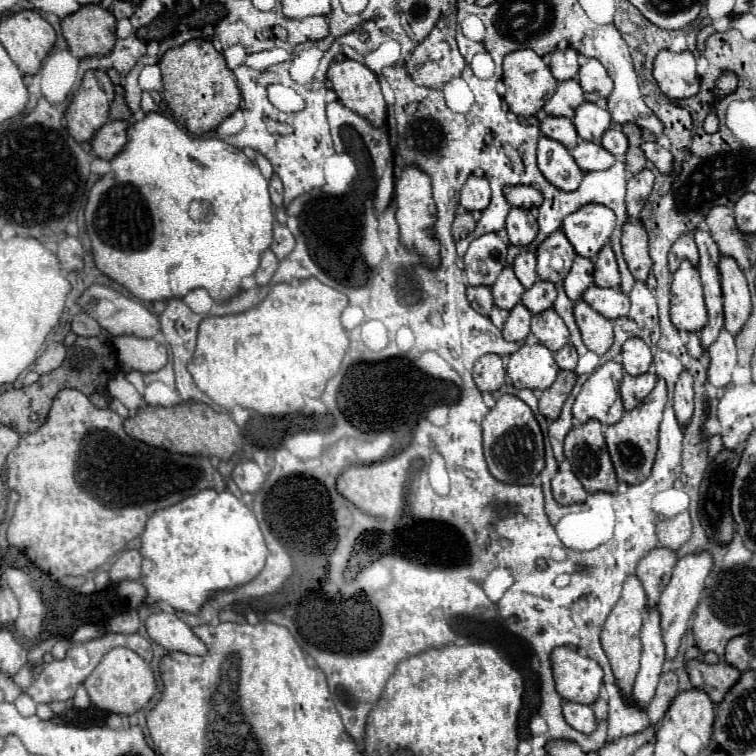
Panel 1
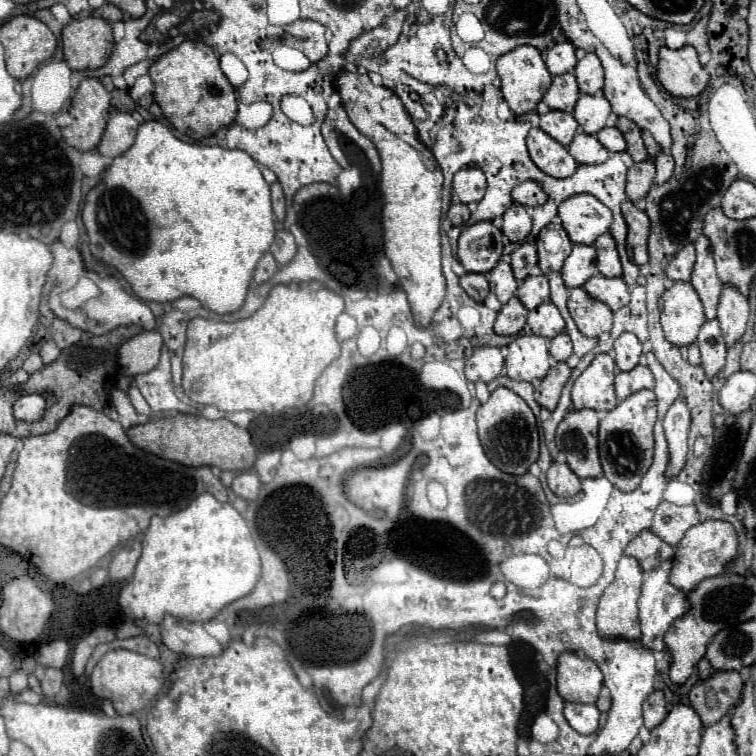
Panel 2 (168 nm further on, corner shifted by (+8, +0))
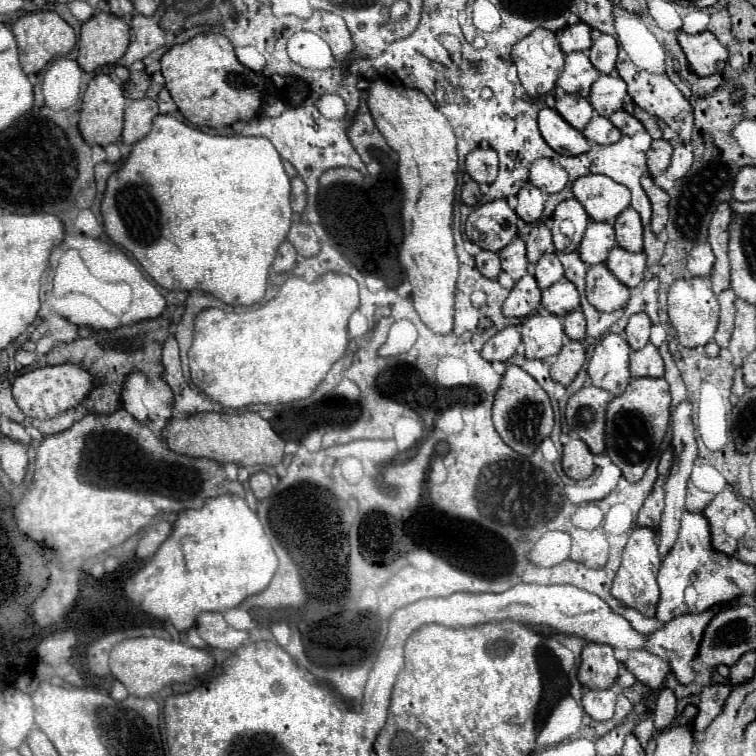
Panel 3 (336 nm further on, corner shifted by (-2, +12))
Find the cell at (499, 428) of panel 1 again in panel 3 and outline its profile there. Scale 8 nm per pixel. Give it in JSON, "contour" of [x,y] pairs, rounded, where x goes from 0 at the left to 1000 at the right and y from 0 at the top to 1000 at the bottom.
{"contour":[[[671,481],[663,511],[657,516],[652,534],[652,561],[665,585],[692,603],[705,601],[705,595],[718,585],[718,579],[724,579],[731,569],[734,556],[724,519],[705,497],[700,497],[697,492],[692,492],[692,487],[681,481]]]}

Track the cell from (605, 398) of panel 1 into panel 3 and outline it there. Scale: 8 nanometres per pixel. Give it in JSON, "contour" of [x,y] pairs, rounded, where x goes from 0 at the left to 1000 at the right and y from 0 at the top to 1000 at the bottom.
{"contour":[[[800,442],[790,452],[776,484],[782,505],[811,524],[824,521],[835,503],[832,468],[835,458],[821,442]]]}

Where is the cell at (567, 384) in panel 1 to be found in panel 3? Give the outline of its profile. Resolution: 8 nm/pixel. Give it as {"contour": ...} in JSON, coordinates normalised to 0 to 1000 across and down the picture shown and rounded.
{"contour":[[[753,450],[742,466],[737,468],[731,484],[729,484],[729,500],[745,511],[753,511],[763,492],[769,489],[774,479],[774,460],[763,450]]]}

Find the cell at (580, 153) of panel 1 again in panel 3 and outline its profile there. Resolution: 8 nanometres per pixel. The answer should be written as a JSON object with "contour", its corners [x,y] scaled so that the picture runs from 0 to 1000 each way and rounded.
{"contour":[[[787,151],[782,159],[779,159],[779,164],[776,164],[776,169],[771,172],[771,177],[774,177],[774,183],[779,185],[779,188],[787,188],[787,190],[811,190],[811,188],[816,188],[819,183],[821,183],[821,175],[808,164],[808,159],[806,156],[800,156],[800,153],[792,153],[792,151]]]}

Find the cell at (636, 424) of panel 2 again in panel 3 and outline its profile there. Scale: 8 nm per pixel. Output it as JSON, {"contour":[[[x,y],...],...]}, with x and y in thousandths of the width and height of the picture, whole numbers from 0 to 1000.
{"contour":[[[837,500],[829,516],[806,532],[803,563],[800,563],[800,601],[808,606],[811,614],[821,619],[824,630],[832,638],[845,638],[861,608],[872,601],[872,590],[885,561],[885,548],[888,548],[888,521],[885,521],[885,508],[877,500]]]}

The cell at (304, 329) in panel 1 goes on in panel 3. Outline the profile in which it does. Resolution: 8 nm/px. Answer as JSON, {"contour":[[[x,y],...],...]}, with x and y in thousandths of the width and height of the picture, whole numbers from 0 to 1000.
{"contour":[[[433,360],[417,373],[385,365],[369,381],[369,389],[351,405],[327,413],[295,413],[274,407],[258,418],[258,444],[250,460],[253,505],[298,540],[324,540],[332,534],[380,534],[409,526],[435,487],[456,468],[462,444],[459,423],[475,407],[475,378],[459,362]]]}

